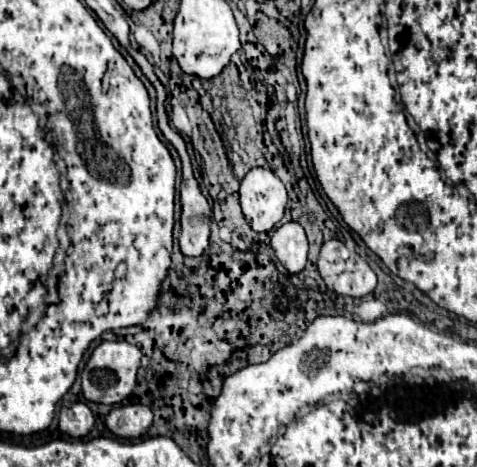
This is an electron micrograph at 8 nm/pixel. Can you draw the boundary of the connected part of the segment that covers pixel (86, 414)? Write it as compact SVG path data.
M74 403L70 407L60 409L60 429L66 435L78 439L88 435L92 427L94 427L94 415L84 403Z

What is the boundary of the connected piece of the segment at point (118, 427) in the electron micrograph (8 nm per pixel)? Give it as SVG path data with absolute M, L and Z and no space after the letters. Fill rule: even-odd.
M124 405L116 407L106 417L106 427L124 439L136 439L152 425L152 411L146 405Z

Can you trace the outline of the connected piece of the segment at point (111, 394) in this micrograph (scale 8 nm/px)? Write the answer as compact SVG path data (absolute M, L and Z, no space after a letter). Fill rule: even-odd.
M104 341L100 343L94 351L92 357L88 359L84 373L82 373L82 391L88 401L96 403L106 403L114 405L124 401L136 385L136 373L140 369L140 349L136 345L130 345L126 341Z

